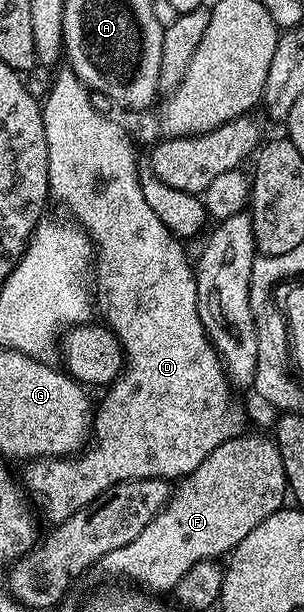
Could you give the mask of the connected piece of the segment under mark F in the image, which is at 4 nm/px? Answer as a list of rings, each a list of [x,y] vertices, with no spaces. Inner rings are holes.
[[[244,434],[226,440],[217,446],[217,450],[213,450],[213,454],[209,454],[209,458],[205,458],[205,462],[201,462],[201,466],[197,466],[197,470],[178,481],[167,505],[157,513],[153,522],[149,522],[149,526],[145,526],[145,530],[141,530],[141,534],[137,534],[137,538],[133,538],[133,542],[121,546],[121,550],[109,550],[109,554],[100,558],[97,572],[103,576],[132,580],[135,583],[132,585],[151,594],[170,593],[177,582],[181,582],[181,578],[185,578],[185,574],[197,566],[197,562],[226,557],[241,542],[241,538],[253,530],[253,526],[261,526],[265,518],[284,507],[286,500],[283,499],[288,499],[288,496],[287,471],[279,447],[270,435]]]

